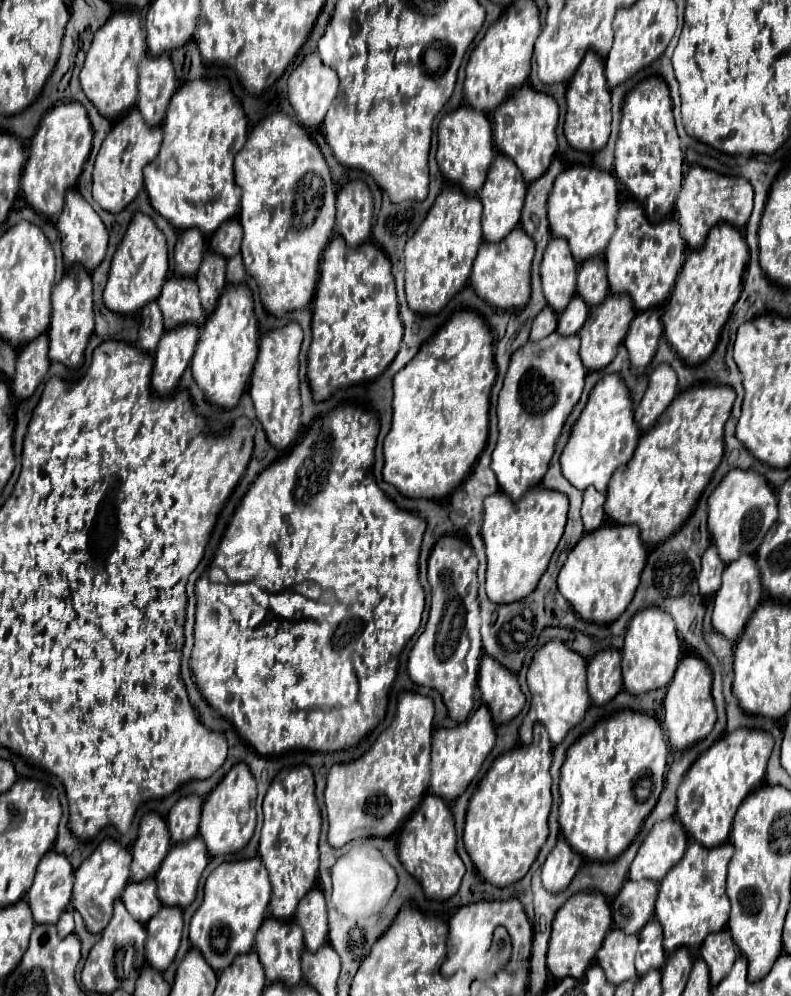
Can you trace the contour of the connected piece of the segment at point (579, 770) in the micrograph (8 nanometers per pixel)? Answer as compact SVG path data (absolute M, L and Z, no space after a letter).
M622 710L612 718L608 718L606 722L598 722L588 734L584 734L578 742L574 742L562 766L560 808L558 808L560 834L570 844L570 848L590 860L608 862L618 858L632 844L646 816L658 802L658 796L664 788L666 756L668 756L668 746L660 724L652 716L632 710Z

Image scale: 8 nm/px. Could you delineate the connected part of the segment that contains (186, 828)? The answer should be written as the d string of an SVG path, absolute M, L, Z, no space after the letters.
M186 796L180 798L168 816L168 828L172 844L186 842L196 836L198 824L200 824L200 812L202 812L202 798L198 796Z

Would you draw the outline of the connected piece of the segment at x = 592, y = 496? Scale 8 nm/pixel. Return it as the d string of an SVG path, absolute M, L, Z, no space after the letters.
M588 488L584 492L584 504L582 504L582 522L586 532L592 532L596 528L600 528L604 524L604 502L606 496L602 492L598 492L596 488Z

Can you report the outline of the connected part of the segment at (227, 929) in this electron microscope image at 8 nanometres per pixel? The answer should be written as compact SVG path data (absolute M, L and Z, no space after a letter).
M260 858L220 864L206 880L204 902L194 912L190 922L190 942L198 948L204 960L220 974L238 954L248 954L254 946L254 936L266 918L270 900L268 874Z

